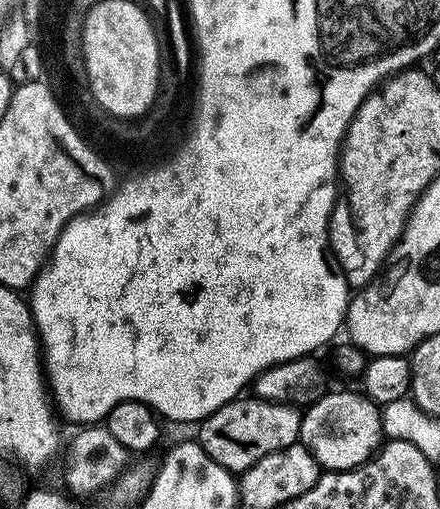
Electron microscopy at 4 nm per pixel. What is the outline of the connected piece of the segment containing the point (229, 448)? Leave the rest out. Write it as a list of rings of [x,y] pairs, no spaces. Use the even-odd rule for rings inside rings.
[[[236,398],[209,414],[198,425],[198,444],[205,454],[232,474],[241,474],[249,466],[256,464],[265,454],[281,450],[299,440],[299,427],[303,421],[300,409],[291,402]]]

